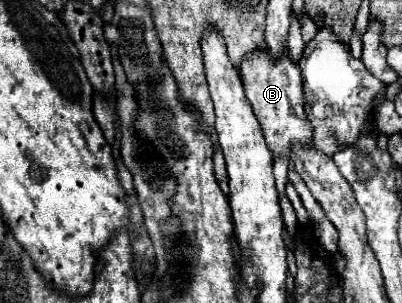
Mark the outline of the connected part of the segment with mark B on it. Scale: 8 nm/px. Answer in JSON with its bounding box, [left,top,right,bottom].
[240,49,312,155]

